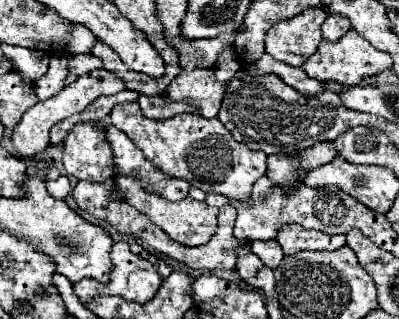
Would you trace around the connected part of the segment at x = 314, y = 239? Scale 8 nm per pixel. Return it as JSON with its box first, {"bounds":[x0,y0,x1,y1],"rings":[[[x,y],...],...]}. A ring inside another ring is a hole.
{"bounds":[276,225,346,255],"rings":[[[284,225],[276,235],[276,241],[282,245],[284,255],[294,255],[304,249],[312,251],[334,251],[346,243],[346,235],[328,235],[314,229],[302,229],[300,225]]]}

